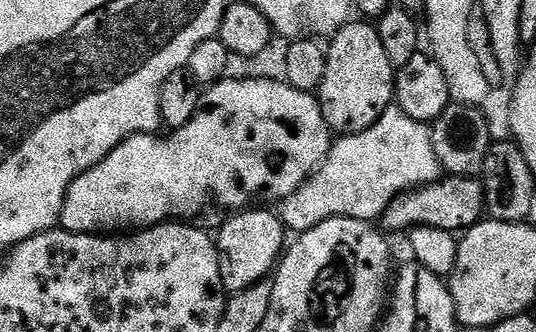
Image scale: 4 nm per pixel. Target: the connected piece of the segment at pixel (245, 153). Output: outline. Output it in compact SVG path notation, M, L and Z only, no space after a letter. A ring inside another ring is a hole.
M225 78L217 84L211 85L201 95L200 108L186 122L186 126L175 129L172 136L165 134L153 134L150 136L131 136L129 140L124 140L116 147L111 154L102 162L98 162L90 170L86 170L70 186L66 194L66 202L62 206L59 227L65 232L91 232L93 234L128 234L133 230L143 230L153 228L156 224L165 222L176 222L181 218L192 218L196 216L211 200L217 200L224 208L228 210L244 210L249 206L260 206L263 200L276 200L275 202L284 201L287 196L295 192L306 183L308 177L319 168L320 163L328 156L334 143L334 133L329 128L324 111L320 109L320 101L311 92L294 90L283 79L277 80L232 80Z

